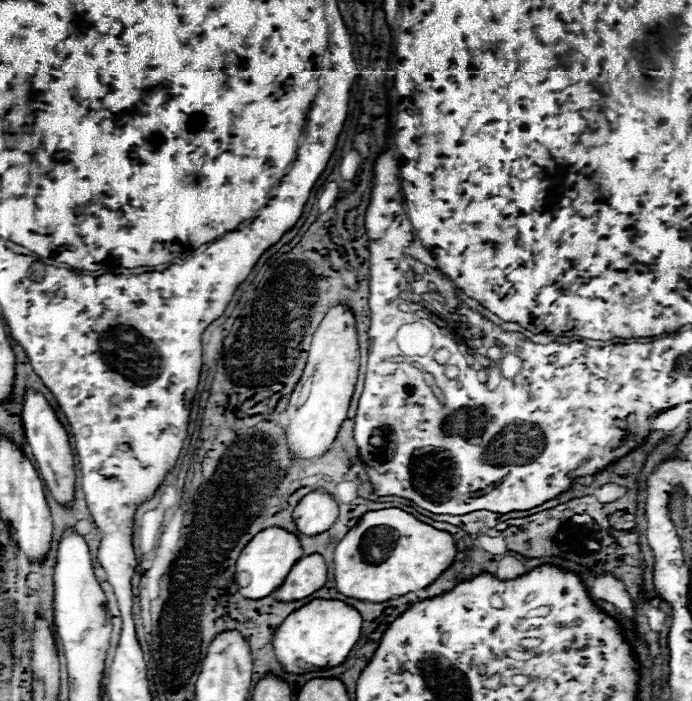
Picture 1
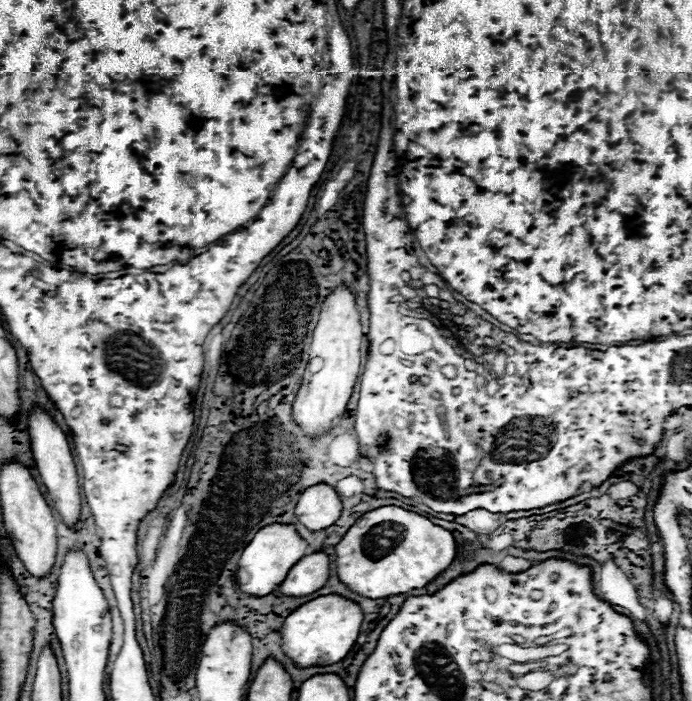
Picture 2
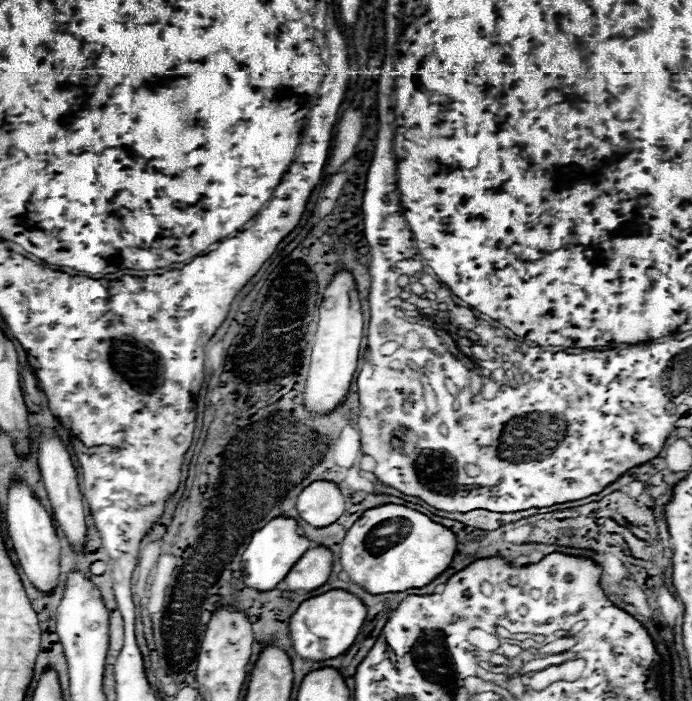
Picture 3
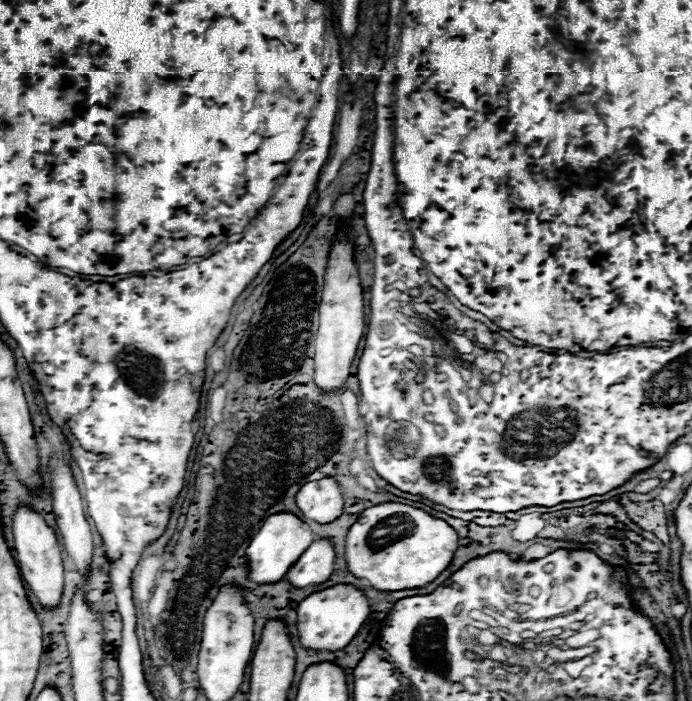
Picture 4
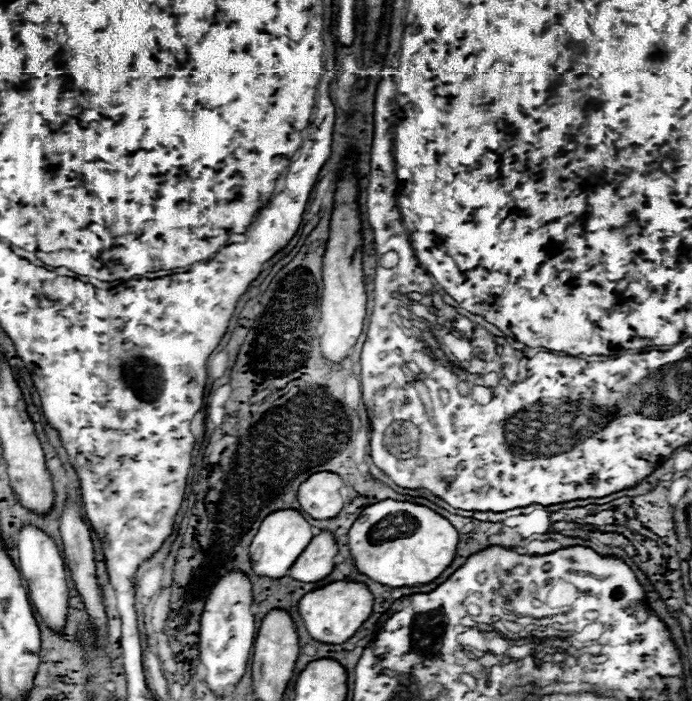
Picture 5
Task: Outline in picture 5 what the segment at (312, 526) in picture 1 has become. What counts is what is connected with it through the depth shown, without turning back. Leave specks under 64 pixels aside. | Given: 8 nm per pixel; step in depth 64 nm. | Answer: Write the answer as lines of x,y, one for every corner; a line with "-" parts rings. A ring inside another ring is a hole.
314,472
298,490
298,502
304,512
312,518
332,518
336,516
342,506
342,478
334,472

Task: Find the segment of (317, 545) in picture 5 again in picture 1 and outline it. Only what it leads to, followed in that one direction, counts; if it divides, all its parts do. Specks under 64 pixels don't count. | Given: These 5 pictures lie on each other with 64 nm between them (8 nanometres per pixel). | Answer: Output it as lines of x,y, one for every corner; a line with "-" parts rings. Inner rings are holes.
316,554
304,556
304,560
298,560
292,566
292,572
288,572
288,580
284,580
284,584
276,588
272,596
284,602
306,598
326,584
326,576
328,576
328,566
324,556

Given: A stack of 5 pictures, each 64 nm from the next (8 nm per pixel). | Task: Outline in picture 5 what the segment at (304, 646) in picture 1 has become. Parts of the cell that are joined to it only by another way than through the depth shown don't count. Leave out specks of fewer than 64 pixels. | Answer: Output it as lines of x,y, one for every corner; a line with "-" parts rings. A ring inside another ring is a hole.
338,580
308,592
308,596
300,600
298,610
308,634
314,640
320,640
324,644
342,644
344,640
356,634
356,630
362,626
364,620
368,620
368,616
372,614
372,608
374,608
374,596
366,584

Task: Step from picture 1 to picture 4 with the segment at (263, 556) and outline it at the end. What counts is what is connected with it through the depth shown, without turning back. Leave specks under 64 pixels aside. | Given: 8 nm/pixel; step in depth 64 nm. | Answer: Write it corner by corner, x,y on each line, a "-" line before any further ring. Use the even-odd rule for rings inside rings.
278,512
264,520
258,534
252,538
246,556
248,556
248,570
250,580
256,584
274,584
282,580
288,568
302,556
302,552
314,542
314,534
306,522
302,522
292,512

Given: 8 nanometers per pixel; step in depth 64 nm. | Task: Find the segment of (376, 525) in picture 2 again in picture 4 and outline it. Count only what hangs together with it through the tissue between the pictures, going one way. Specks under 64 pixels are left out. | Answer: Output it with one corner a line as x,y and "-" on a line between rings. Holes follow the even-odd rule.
384,502
366,508
346,536
346,562
354,576
366,578
376,590
394,592
430,584
454,558
456,530
432,514
400,504

